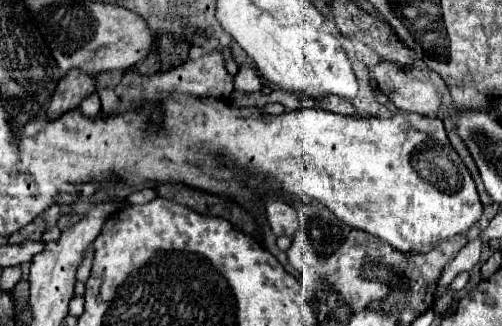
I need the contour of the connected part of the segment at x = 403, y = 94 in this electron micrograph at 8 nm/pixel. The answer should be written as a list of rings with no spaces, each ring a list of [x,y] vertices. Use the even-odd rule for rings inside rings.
[[[382,64],[372,68],[378,88],[392,100],[392,104],[402,112],[434,114],[440,106],[440,92],[432,82],[420,82],[406,74],[396,64]]]

